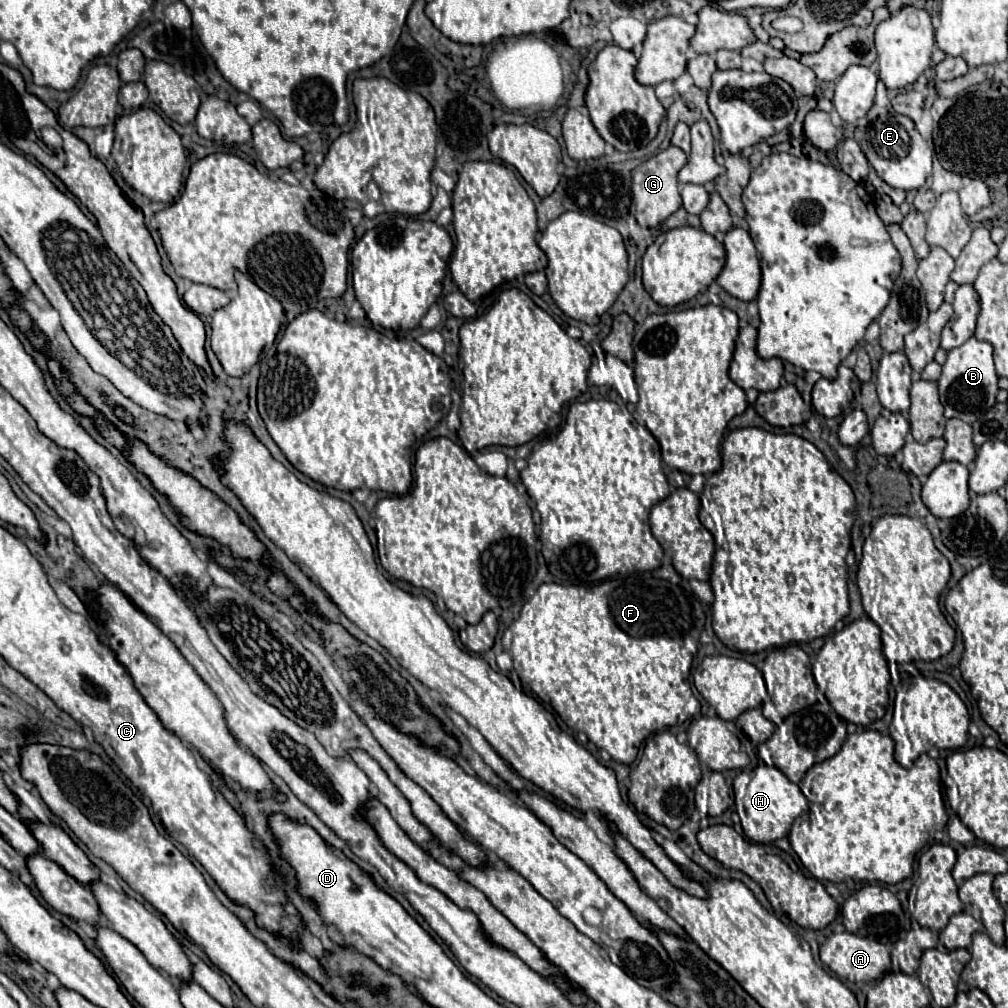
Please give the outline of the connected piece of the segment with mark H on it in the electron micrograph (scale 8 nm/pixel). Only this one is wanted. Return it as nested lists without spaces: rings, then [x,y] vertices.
[[[760,759],[756,768],[745,769],[733,783],[734,801],[744,835],[755,843],[771,843],[787,837],[791,823],[807,811],[807,799],[777,767],[767,767]]]

